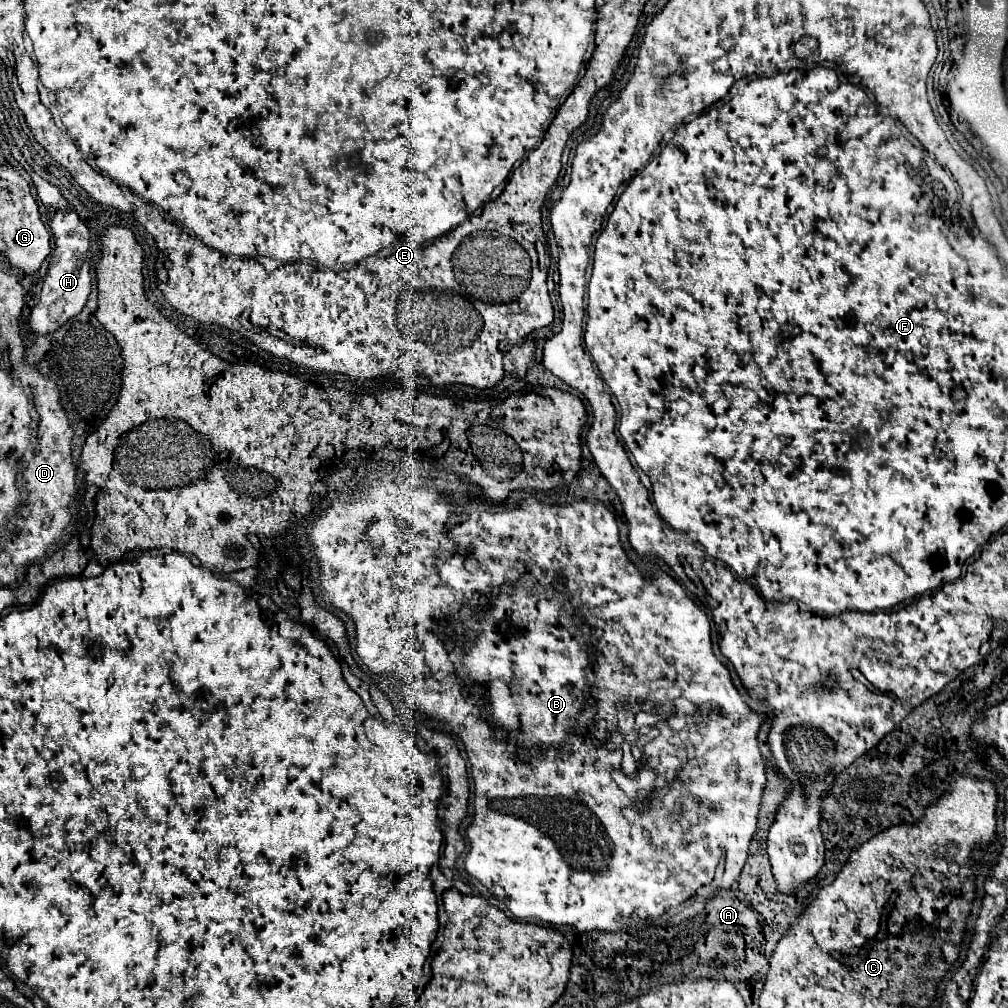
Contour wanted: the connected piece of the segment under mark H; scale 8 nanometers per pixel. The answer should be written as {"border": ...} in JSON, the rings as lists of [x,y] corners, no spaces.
{"border":[[[33,171],[29,175],[31,175],[33,185],[37,189],[37,197],[47,211],[47,221],[49,221],[49,227],[51,227],[51,233],[53,233],[53,243],[55,243],[53,251],[51,251],[47,277],[43,279],[43,289],[41,289],[39,303],[31,309],[31,317],[29,317],[31,331],[37,333],[37,335],[47,335],[47,333],[55,331],[59,325],[65,325],[71,317],[79,315],[81,309],[85,307],[87,295],[91,291],[89,229],[79,219],[75,209],[63,199],[63,195],[59,193],[57,187],[47,183],[39,175],[35,175]]]}

